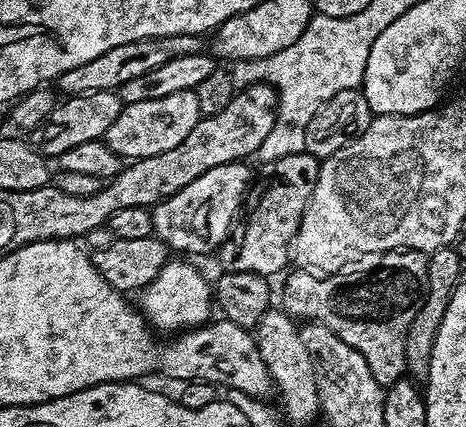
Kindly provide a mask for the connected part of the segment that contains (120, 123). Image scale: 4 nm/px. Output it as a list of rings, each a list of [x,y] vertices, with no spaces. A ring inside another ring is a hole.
[[[177,90],[177,94],[165,94],[165,98],[149,98],[149,102],[123,107],[102,141],[124,161],[144,160],[153,154],[165,154],[165,150],[173,150],[173,146],[181,146],[200,118],[197,94],[193,90]]]

